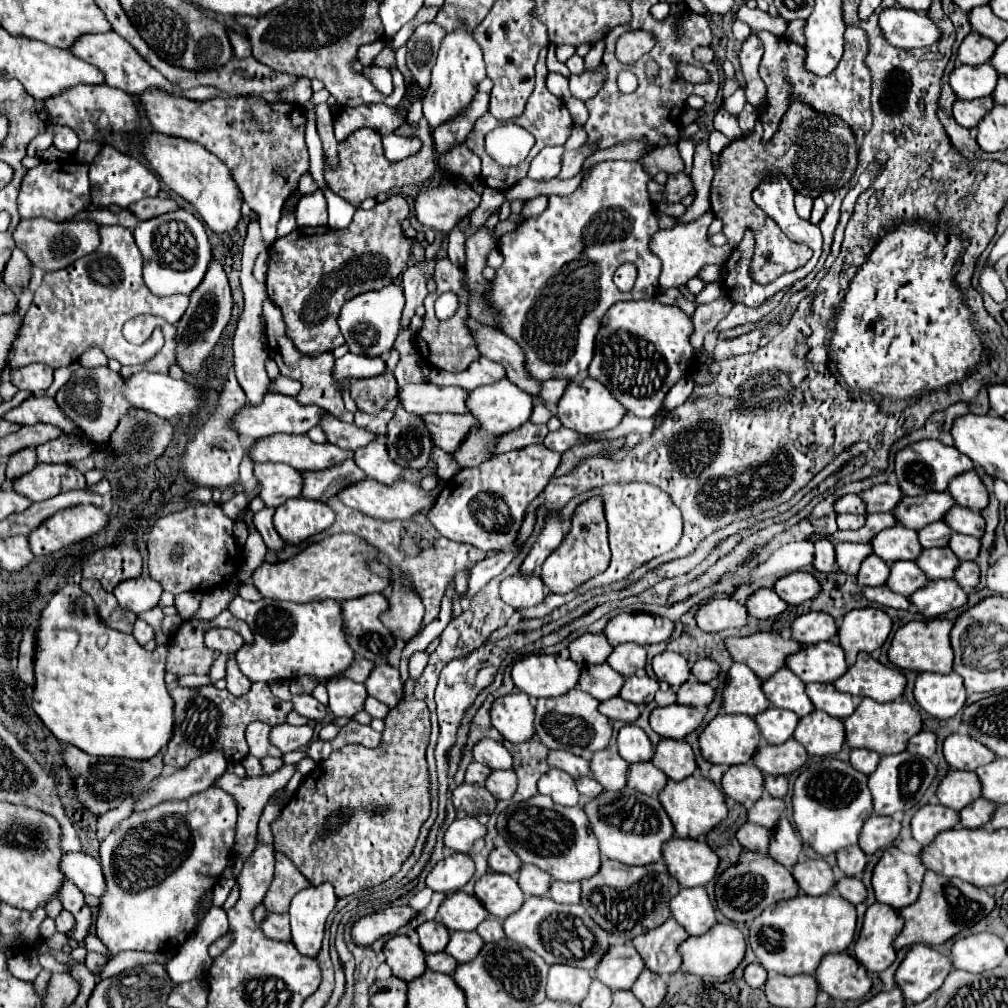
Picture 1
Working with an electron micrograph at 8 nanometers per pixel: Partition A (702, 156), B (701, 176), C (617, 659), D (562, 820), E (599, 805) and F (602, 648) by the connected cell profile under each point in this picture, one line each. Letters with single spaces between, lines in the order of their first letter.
A B
C
D
E
F

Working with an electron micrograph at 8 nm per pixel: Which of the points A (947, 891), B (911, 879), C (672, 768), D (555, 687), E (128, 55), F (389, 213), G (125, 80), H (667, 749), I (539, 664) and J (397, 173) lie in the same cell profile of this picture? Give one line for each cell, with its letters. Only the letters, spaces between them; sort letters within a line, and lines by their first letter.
A
B
C H
D I
E G
F
J

